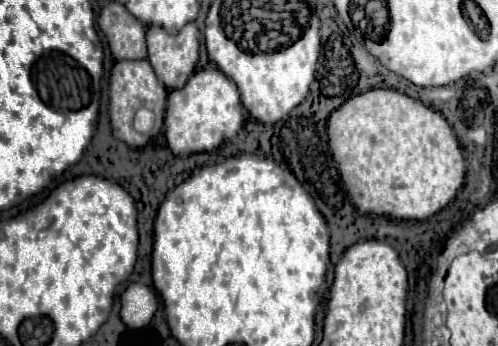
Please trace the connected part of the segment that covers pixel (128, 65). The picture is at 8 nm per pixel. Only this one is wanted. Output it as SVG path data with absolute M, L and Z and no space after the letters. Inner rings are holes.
M148 59L116 61L112 67L112 73L110 73L110 123L112 123L114 137L136 149L144 147L162 127L166 99L168 99L168 89L164 87L162 81L158 81L156 73L152 73L152 65L148 63ZM140 107L148 107L156 115L156 127L148 135L142 135L138 131L134 131L134 127L132 127L132 117Z

